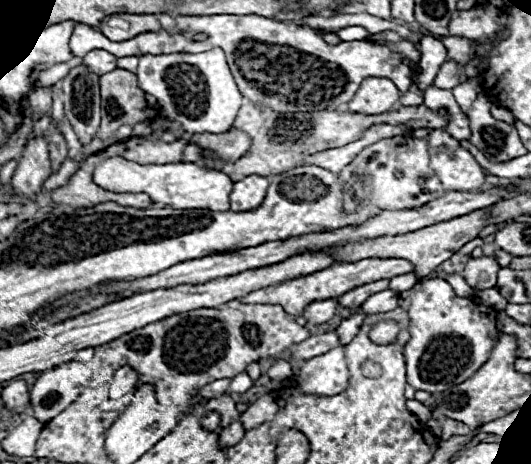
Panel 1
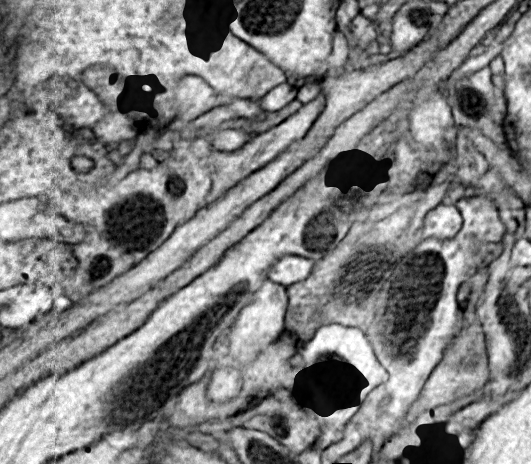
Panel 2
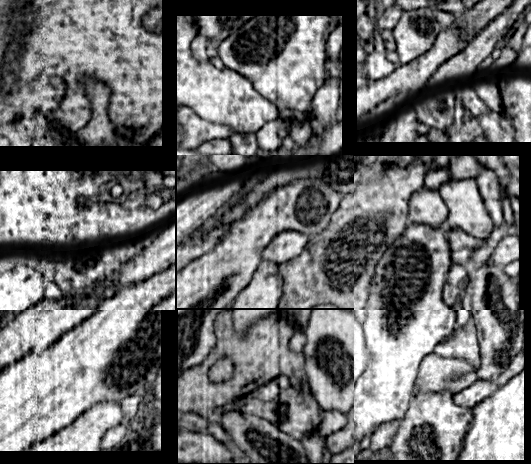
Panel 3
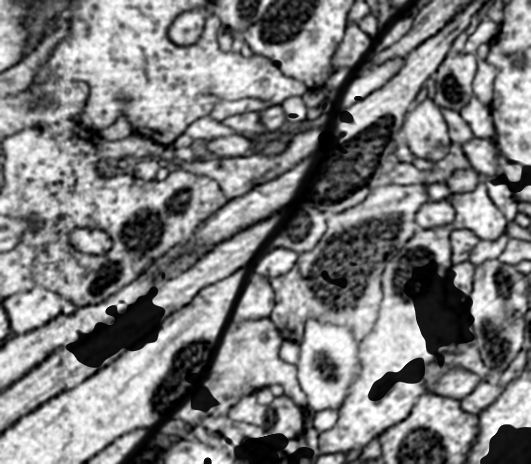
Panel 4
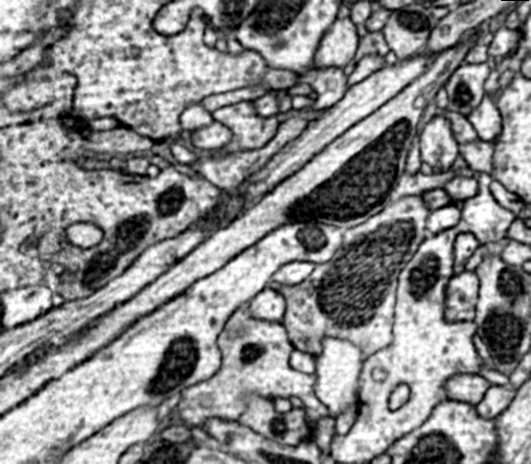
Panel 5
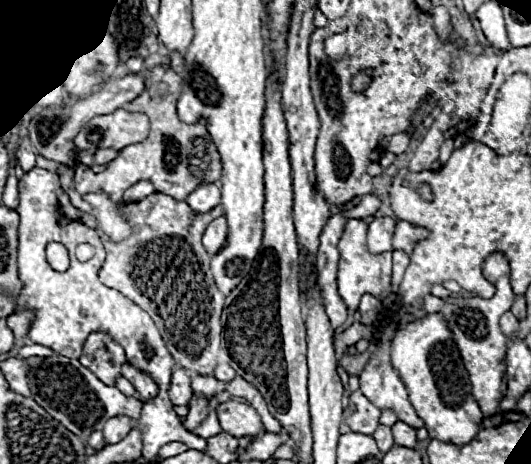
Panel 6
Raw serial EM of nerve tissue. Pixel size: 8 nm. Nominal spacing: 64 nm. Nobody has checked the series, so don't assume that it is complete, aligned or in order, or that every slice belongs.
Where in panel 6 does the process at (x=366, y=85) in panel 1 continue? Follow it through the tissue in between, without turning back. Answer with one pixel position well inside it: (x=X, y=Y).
(x=179, y=392)

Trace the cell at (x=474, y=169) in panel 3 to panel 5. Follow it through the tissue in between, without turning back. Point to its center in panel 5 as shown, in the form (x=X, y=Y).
(x=460, y=188)

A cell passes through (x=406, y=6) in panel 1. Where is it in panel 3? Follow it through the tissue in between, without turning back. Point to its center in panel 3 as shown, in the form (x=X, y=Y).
(x=510, y=249)

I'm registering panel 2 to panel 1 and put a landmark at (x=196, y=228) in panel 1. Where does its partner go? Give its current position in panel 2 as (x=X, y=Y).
(x=228, y=290)

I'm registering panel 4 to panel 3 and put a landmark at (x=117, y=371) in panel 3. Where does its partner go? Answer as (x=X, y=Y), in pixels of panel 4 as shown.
(x=148, y=406)

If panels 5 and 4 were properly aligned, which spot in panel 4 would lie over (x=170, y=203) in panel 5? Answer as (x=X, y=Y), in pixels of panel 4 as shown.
(x=177, y=208)

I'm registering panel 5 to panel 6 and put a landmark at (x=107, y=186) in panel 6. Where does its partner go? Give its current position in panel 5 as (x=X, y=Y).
(x=313, y=390)

